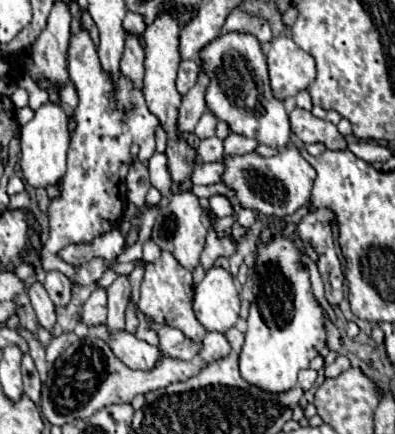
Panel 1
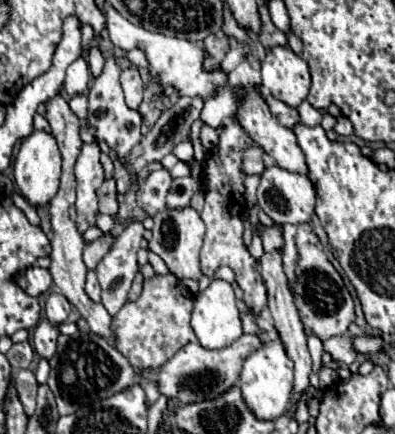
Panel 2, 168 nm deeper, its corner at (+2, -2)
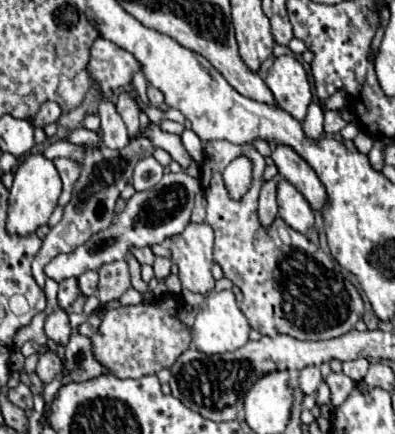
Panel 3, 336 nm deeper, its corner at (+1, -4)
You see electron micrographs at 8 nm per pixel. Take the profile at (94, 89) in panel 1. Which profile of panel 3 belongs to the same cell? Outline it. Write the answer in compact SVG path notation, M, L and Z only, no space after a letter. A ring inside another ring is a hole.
M54 158L54 166L60 172L60 178L62 178L62 184L64 184L58 204L66 206L70 202L74 184L78 182L78 172L82 172L82 164L78 164L76 160L70 160L70 158Z

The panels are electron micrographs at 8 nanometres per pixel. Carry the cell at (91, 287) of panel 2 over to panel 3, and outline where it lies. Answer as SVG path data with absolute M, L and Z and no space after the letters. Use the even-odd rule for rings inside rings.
M88 270L82 276L78 276L78 284L80 284L80 292L84 296L94 296L96 288L98 288L98 272Z

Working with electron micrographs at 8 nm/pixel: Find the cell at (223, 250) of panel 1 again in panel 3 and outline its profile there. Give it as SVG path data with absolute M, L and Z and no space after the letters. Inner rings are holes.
M226 140L206 142L200 182L208 202L206 224L210 224L216 234L212 260L222 266L224 278L232 280L242 290L242 312L250 328L260 334L288 334L296 340L328 340L342 336L362 318L364 302L346 280L336 278L332 258L324 256L306 236L292 230L282 220L274 220L268 230L260 226L256 208L264 166L264 158L252 144L230 144ZM238 156L246 156L252 162L252 184L240 200L234 200L224 186L222 172Z

